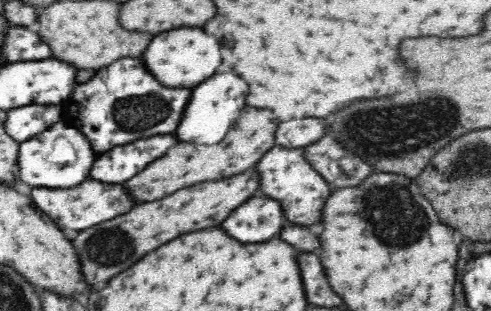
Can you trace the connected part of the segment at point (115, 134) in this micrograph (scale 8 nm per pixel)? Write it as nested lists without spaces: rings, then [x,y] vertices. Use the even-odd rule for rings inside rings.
[[[123,57],[121,61],[115,61],[113,65],[99,69],[97,75],[93,79],[89,79],[87,83],[77,85],[75,91],[71,93],[71,97],[67,101],[63,101],[63,115],[61,117],[69,127],[79,129],[89,139],[89,143],[93,145],[93,151],[103,153],[103,151],[109,151],[117,145],[131,143],[135,139],[173,133],[183,117],[183,111],[189,103],[189,97],[191,97],[191,89],[165,89],[155,77],[149,75],[149,71],[145,69],[141,59]]]

